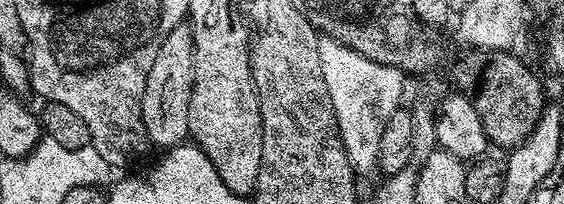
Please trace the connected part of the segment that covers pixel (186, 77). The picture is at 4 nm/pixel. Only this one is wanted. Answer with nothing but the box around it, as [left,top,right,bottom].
[141,42,195,146]

